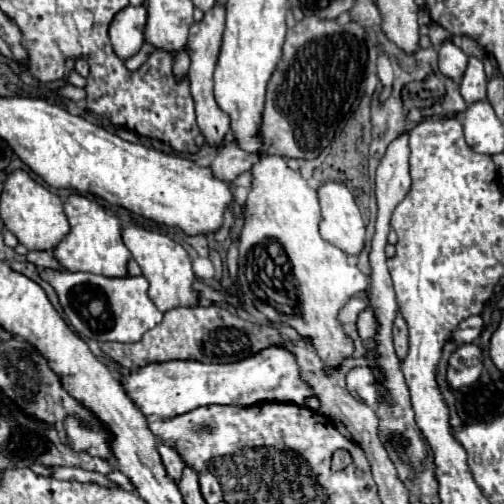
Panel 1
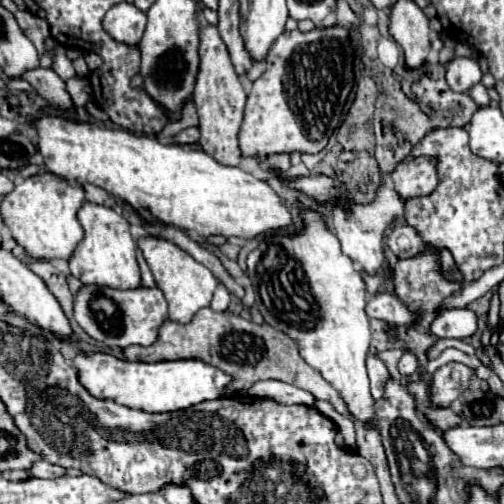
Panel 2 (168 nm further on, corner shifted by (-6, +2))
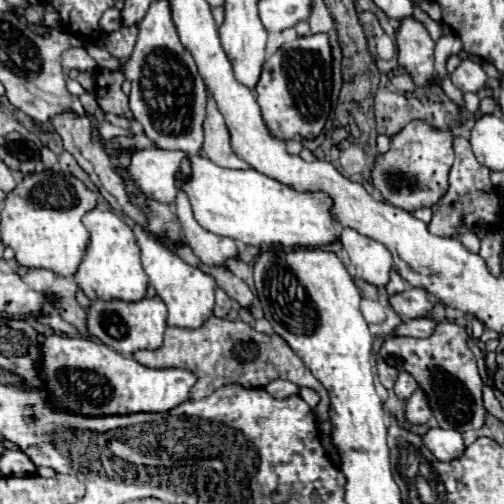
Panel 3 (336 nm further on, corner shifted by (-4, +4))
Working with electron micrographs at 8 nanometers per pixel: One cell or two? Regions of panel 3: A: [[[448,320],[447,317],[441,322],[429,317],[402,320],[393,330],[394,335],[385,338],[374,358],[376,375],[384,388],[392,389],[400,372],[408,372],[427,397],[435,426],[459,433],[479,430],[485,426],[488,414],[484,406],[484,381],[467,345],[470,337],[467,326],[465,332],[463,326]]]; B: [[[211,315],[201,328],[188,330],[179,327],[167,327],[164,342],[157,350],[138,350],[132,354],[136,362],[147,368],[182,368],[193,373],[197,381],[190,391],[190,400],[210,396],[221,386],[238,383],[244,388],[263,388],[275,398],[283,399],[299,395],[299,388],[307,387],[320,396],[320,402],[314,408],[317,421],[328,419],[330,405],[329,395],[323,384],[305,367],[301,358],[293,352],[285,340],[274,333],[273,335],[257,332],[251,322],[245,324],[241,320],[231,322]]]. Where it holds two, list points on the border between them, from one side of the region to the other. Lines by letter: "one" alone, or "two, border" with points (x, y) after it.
A: two, border (437, 322), (426, 337), (393, 335)
B: two, border (265, 387), (273, 379), (282, 378), (288, 379), (298, 388)

